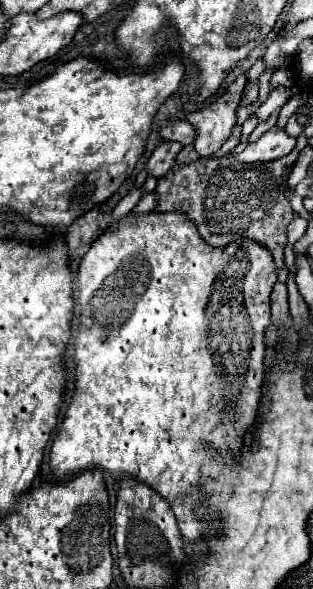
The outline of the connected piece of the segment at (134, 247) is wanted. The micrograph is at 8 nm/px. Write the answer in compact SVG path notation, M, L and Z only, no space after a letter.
M128 214L124 220L110 226L100 238L96 238L78 268L78 302L82 304L82 314L74 334L74 392L50 446L52 474L62 480L90 468L102 468L114 480L136 478L170 504L172 512L176 514L180 534L186 540L196 542L206 532L210 532L210 526L196 516L200 508L210 508L208 496L200 490L200 466L212 454L218 454L226 464L232 464L232 458L242 452L250 438L248 434L254 428L256 408L264 384L264 330L270 324L270 292L276 276L278 274L274 270L272 256L268 256L264 246L256 242L234 242L232 246L226 246L226 250L212 250L212 246L204 246L204 242L200 242L200 236L196 230L192 230L192 222L188 222L188 218L180 218L180 214Z

